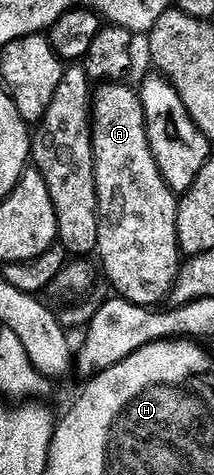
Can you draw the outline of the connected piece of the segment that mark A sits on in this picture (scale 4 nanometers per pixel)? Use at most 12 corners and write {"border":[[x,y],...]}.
{"border":[[139,91],[91,97],[100,264],[119,299],[171,297],[178,196]]}

